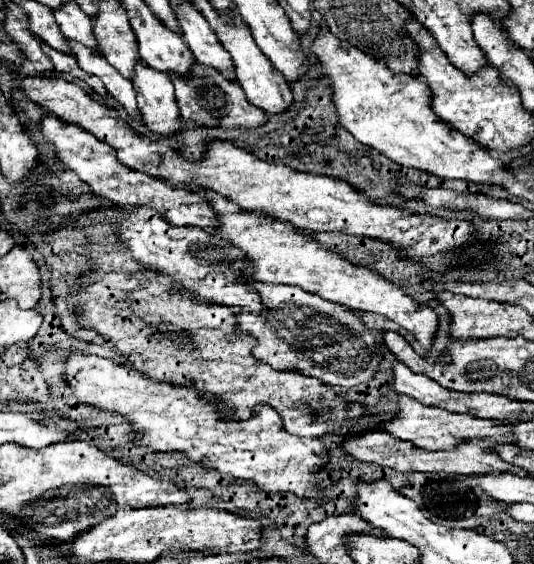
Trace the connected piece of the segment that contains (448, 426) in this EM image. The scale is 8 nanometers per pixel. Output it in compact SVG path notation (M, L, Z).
M399 396L397 420L381 424L379 428L401 440L409 440L415 446L425 448L425 450L453 450L467 440L479 440L479 438L491 438L493 442L501 442L501 438L503 438L503 444L513 444L513 440L509 440L509 424L511 422L483 420L483 418L469 416L469 414L455 414L455 412L449 412L443 408L425 406L409 396Z

